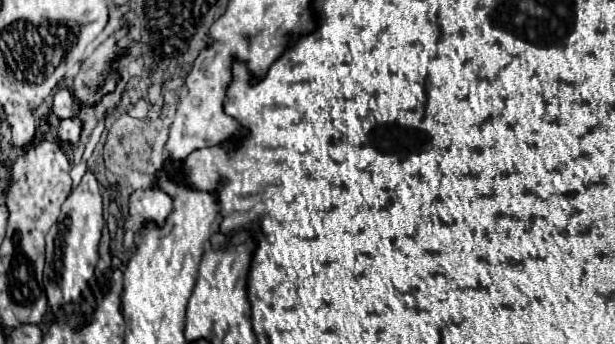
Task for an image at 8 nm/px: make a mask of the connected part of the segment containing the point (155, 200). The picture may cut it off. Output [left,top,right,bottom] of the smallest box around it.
[125,183,171,247]

